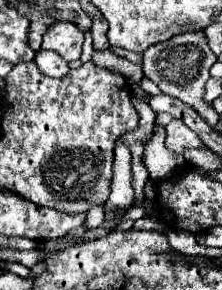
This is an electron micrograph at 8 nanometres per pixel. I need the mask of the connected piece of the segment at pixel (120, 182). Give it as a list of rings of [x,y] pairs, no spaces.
[[[123,142],[115,146],[115,170],[113,170],[113,192],[105,202],[105,212],[127,208],[133,202],[133,174],[131,174],[131,150]]]

